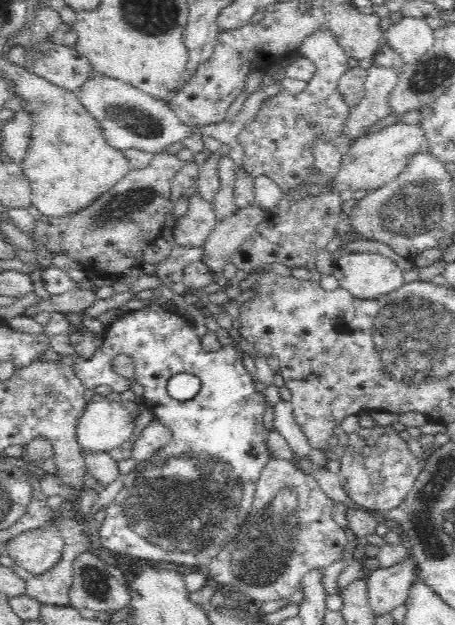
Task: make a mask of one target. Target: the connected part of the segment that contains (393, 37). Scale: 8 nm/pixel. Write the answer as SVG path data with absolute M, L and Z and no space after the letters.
M404 17L388 28L383 44L405 63L419 62L434 46L434 31L424 19Z

